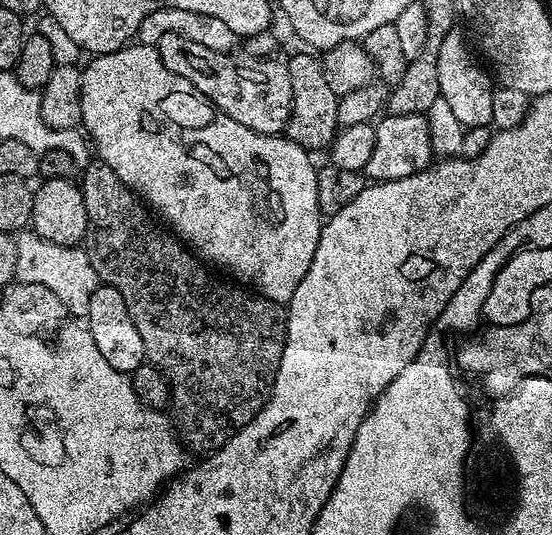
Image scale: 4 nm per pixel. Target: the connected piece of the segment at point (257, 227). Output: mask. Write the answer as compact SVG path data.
M135 42L133 45L127 45L107 55L93 56L89 61L91 63L87 67L81 68L81 126L86 127L85 134L92 140L92 147L97 158L108 164L116 173L116 177L120 177L122 184L129 187L139 200L145 201L149 210L155 216L160 217L161 222L183 244L188 245L189 250L199 260L205 261L207 264L215 263L216 266L223 267L224 270L231 271L234 275L242 275L241 282L247 288L253 289L266 299L271 299L273 303L289 304L292 293L296 293L296 285L300 285L300 281L304 281L304 273L308 273L308 269L312 265L316 245L322 236L324 216L318 204L318 172L316 163L310 160L313 159L311 152L305 151L300 145L296 145L291 139L282 135L256 133L252 129L248 129L248 125L240 125L240 121L232 121L232 117L219 113L210 100L204 98L188 81L184 81L184 77L172 73L172 69L168 69L168 65L164 65L160 61L157 46Z

